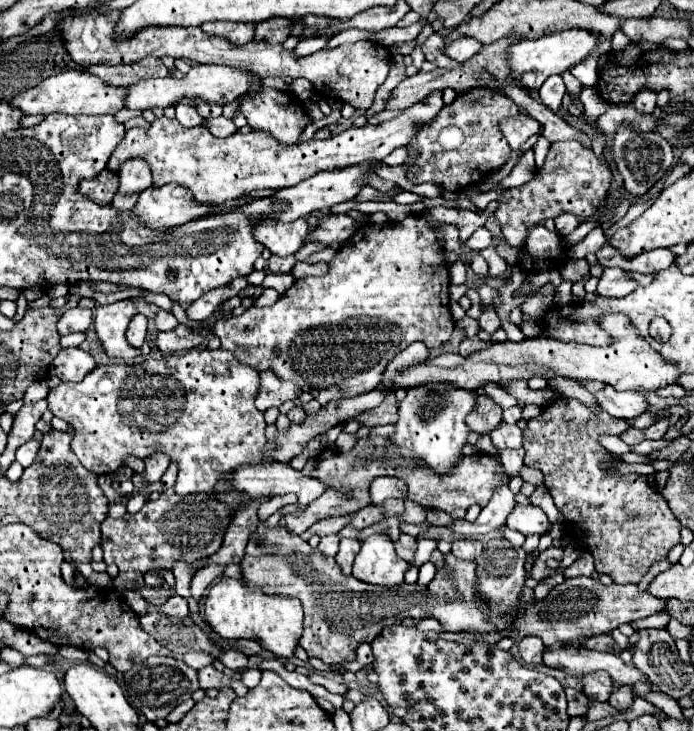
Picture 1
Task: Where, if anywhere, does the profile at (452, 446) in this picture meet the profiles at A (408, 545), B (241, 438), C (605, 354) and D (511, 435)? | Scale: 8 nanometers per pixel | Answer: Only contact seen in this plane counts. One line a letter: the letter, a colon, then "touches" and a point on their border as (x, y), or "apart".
A: apart
B: apart
C: touches (444, 382)
D: apart

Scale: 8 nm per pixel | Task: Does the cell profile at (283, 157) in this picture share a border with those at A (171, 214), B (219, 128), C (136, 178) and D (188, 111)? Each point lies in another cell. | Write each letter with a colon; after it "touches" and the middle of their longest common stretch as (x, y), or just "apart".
A: touches (189, 192)
B: touches (218, 136)
C: touches (147, 164)
D: touches (187, 126)

